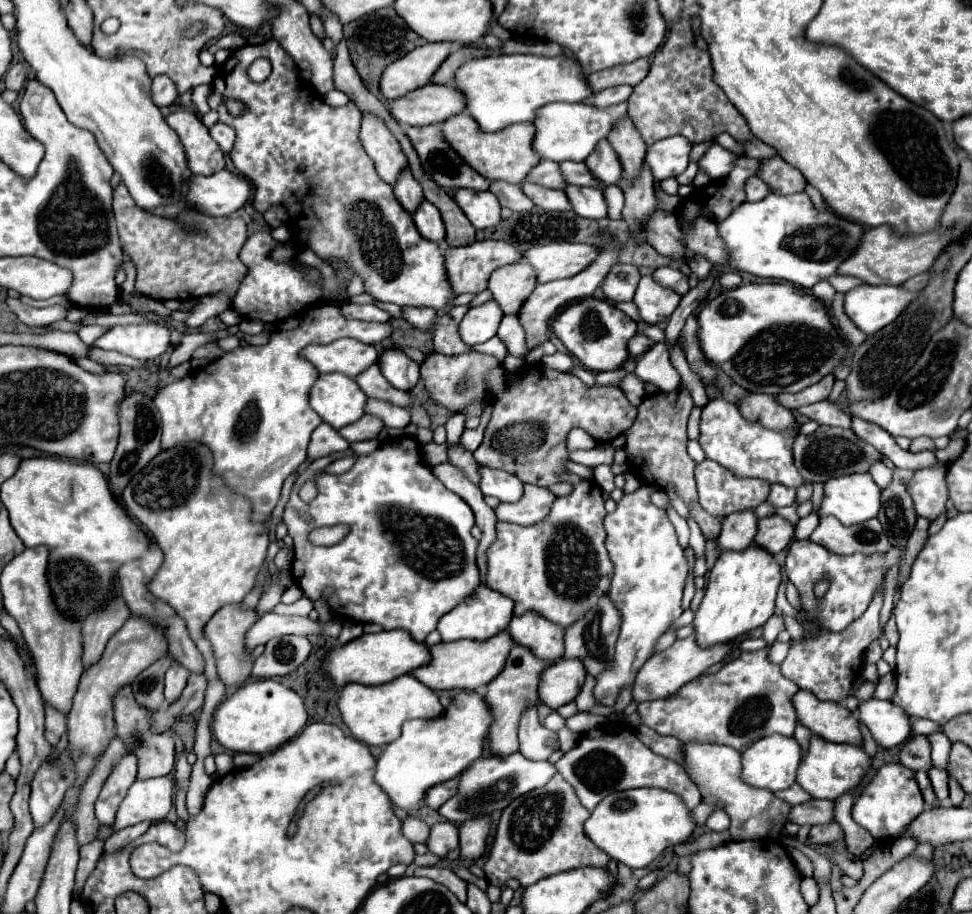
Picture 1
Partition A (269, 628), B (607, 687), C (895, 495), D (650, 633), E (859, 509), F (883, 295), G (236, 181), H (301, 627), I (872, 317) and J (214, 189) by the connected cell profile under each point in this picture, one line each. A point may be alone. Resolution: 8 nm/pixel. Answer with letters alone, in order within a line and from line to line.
A H
B D
C
E
F I
G J

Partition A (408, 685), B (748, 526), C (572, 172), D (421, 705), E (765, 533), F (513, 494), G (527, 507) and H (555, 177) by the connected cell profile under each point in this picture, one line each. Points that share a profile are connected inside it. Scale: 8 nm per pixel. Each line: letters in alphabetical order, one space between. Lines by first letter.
A D
B
C
E
F
G
H

